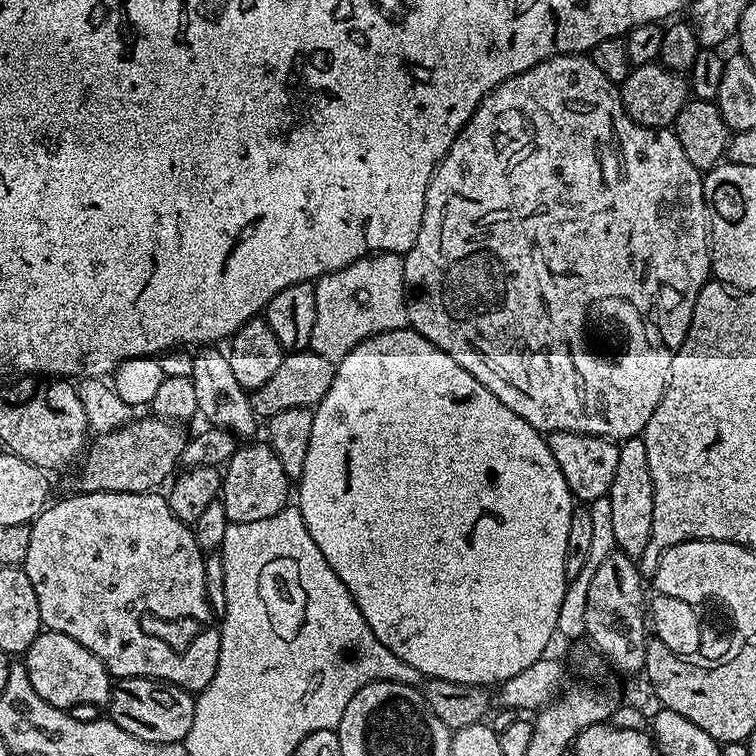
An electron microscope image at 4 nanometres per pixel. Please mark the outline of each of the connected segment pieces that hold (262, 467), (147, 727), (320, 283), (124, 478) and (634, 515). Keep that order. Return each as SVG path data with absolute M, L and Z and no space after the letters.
M248 442L245 446L237 447L236 453L228 459L228 463L226 465L226 471L222 476L222 503L224 509L226 510L226 518L228 519L229 524L245 524L246 522L258 522L261 518L270 518L274 514L278 514L284 508L289 507L290 500L288 500L288 487L290 487L290 481L288 479L288 475L284 473L282 470L282 462L278 462L278 454L274 454L274 450L272 449L272 445L267 442L261 442L261 444L252 444L256 442Z
M135 676L125 680L117 679L113 683L112 693L108 695L106 711L118 726L122 726L122 730L126 730L126 734L134 734L134 738L142 738L142 742L178 744L186 738L186 734L190 734L190 726L194 722L196 713L196 696L187 692L182 686L165 680L152 680L149 676Z
M377 252L364 256L342 270L327 272L315 281L314 287L316 317L308 348L328 360L338 362L371 336L409 327L401 253Z
M159 418L147 419L133 419L125 428L104 436L97 435L89 443L82 460L84 477L78 486L80 492L150 492L159 489L159 484L177 471L180 455L188 445L189 437L184 436L179 423Z
M643 439L625 440L618 447L618 467L608 491L614 525L616 548L627 556L638 558L650 542L650 526L654 526L654 482L650 478L650 458L646 458Z

